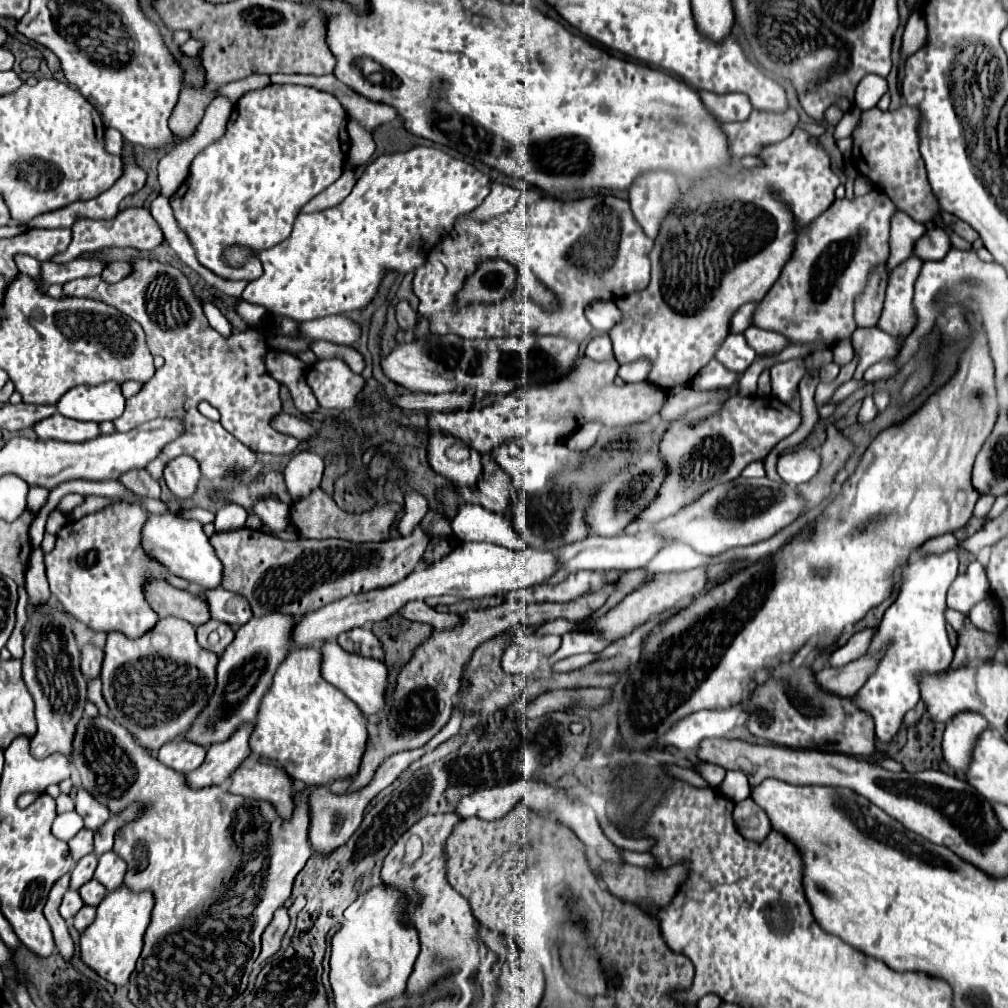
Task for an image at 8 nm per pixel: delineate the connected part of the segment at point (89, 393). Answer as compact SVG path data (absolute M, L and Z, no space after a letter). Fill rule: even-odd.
M118 382L100 386L74 386L58 400L58 412L72 420L116 420L124 412L124 396Z

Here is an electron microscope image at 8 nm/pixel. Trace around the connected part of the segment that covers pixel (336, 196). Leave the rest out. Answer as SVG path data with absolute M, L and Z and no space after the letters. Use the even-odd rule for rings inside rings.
M344 172L340 176L340 180L336 180L328 190L320 192L316 198L312 198L310 202L302 206L300 213L319 212L324 208L332 208L332 206L340 204L350 194L350 190L354 188L354 182L356 182L354 172Z

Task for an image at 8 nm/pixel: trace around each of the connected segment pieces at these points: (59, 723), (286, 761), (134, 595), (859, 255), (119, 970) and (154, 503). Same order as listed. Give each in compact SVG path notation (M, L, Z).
M40 606L34 608L24 626L24 658L22 672L24 682L36 704L38 732L30 740L30 754L34 758L48 758L50 754L64 754L72 760L72 740L78 728L78 722L84 718L86 706L86 684L80 674L80 650L76 638L70 630L70 620L64 612Z
M292 648L260 702L248 744L252 754L278 762L306 786L324 786L356 772L366 738L368 730L360 708L320 678L320 650Z
M120 502L100 512L86 514L80 520L70 520L58 530L54 550L44 556L46 576L50 582L52 596L62 604L62 608L70 616L84 622L92 630L122 632L128 638L138 638L158 622L156 612L150 610L144 598L144 582L148 580L148 576L156 576L164 580L168 572L162 566L156 566L152 558L144 558L144 550L140 550L140 524L144 524L144 518L146 514L142 512L140 506L130 506Z
M868 192L862 198L854 198L852 202L842 198L836 200L824 214L820 214L810 226L800 226L794 252L786 266L782 268L780 278L768 290L768 294L756 304L752 314L752 324L764 330L774 330L784 334L792 340L792 344L804 344L814 340L824 340L828 346L834 346L838 340L850 336L856 330L854 314L854 298L862 292L868 274L874 266L886 262L890 246L888 246L888 232L890 232L890 218L896 206L890 198L882 192Z
M120 886L116 894L106 894L96 906L96 920L80 936L80 960L114 986L124 986L142 952L142 938L150 922L150 910L152 894L132 894L126 886Z
M134 496L134 498L138 498L144 506L146 506L146 510L150 510L150 512L154 512L154 514L164 514L164 512L168 512L168 508L166 508L166 504L162 504L160 500L152 500L152 498L140 498L140 496Z

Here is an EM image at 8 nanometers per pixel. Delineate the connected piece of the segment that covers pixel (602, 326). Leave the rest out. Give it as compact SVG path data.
M596 300L596 302L588 304L586 318L594 330L608 332L616 322L620 322L622 314L612 300Z

